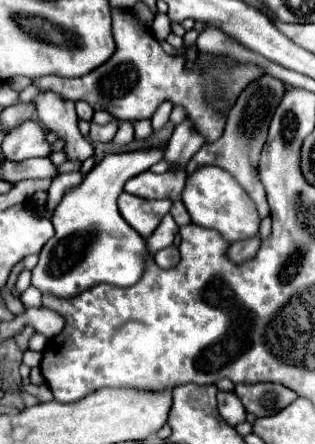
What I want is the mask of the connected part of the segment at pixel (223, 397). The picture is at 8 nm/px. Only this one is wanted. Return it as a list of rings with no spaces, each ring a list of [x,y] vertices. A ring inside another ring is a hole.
[[[218,393],[218,411],[220,411],[222,419],[232,427],[242,423],[244,415],[246,415],[236,393]]]

